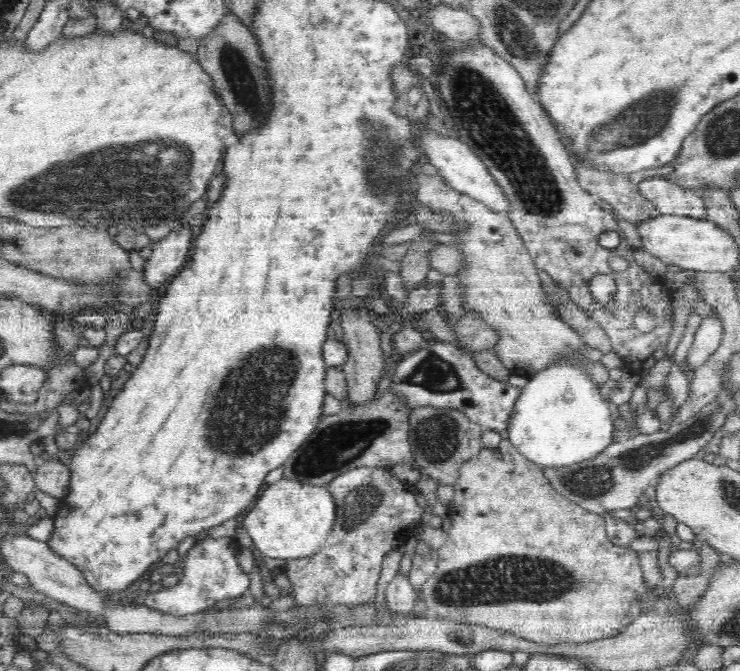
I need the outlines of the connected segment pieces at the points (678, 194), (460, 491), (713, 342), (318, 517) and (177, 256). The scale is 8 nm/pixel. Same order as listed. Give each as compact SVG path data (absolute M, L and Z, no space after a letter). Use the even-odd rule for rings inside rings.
M646 178L638 184L638 191L646 198L660 215L678 215L705 219L708 214L705 200L694 190L683 190L674 182L666 181L666 178Z
M502 439L495 451L483 447L478 454L462 463L459 476L453 486L453 499L446 504L452 519L452 526L447 532L446 542L443 542L443 545L437 550L435 571L419 588L418 592L422 600L421 604L428 606L439 619L462 620L462 622L470 622L470 624L480 622L480 626L513 633L526 641L547 645L582 644L601 641L625 633L638 614L646 614L647 603L652 604L660 595L646 584L638 553L630 548L616 546L609 541L602 514L596 514L594 511L578 506L577 503L570 502L560 491L551 487L539 467L522 456L508 439ZM478 604L480 604L480 614L476 610L472 610Z
M721 317L705 318L695 332L693 343L687 352L686 362L681 366L681 370L692 370L695 372L698 366L702 366L718 346L722 340L723 324Z
M281 478L258 496L248 509L243 524L256 548L268 558L286 560L299 559L316 554L327 542L333 530L337 511L337 503L333 493L325 486L314 486L312 483L298 482L297 479Z
M186 225L152 244L152 254L143 264L143 280L147 282L147 286L162 289L174 274L178 274L186 266L192 238L192 228Z

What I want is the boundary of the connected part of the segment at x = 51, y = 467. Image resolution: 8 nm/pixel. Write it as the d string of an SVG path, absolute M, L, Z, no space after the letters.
M55 457L49 461L39 461L34 475L35 486L50 496L61 499L70 486L70 469Z

